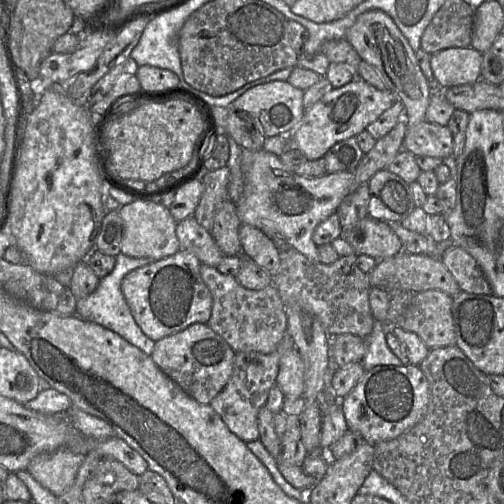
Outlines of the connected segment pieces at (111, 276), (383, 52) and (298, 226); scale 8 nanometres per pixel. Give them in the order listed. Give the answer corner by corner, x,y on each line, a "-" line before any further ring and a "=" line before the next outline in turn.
122,253
115,256
115,260
116,263
113,270
108,275
100,279
94,292
77,300
75,315
83,320
97,323
109,330
112,330
150,356
153,352
155,341
146,336
136,323
121,290
121,283
124,276
130,271
158,260
150,258
133,258
=
379,9
368,10
358,16
348,29
346,39
362,60
379,70
389,89
404,104
404,119
407,126
414,126
426,120
426,111
436,86
424,76
416,59
416,52
410,46
393,19
=
242,149
242,172
244,175
244,189
243,193
237,203
237,215
239,220
242,224
249,224
254,226
260,230
262,230
267,236
269,236
279,248
283,248
285,245
290,248
296,249
298,252
305,255
310,261
312,262
320,262
319,255
318,255
318,246
313,241
313,233
315,228
320,224
322,221
327,219
330,215
335,213
344,200
344,198
349,195
354,189
354,173
349,171
340,171
334,173
327,173
320,177
305,177
298,175
292,171
290,171
280,159
280,156
275,155
274,153
265,151
263,149
254,151
249,149

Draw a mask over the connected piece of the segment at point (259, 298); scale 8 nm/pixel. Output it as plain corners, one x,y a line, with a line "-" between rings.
201,264
201,276
212,295
212,313
208,326
237,352
269,354
287,334
285,304
273,284
261,290
243,287
235,276
225,275
216,267

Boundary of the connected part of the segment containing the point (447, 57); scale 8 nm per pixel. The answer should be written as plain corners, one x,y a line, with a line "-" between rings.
452,47
431,54
437,88
472,84
481,79
483,55
473,47

